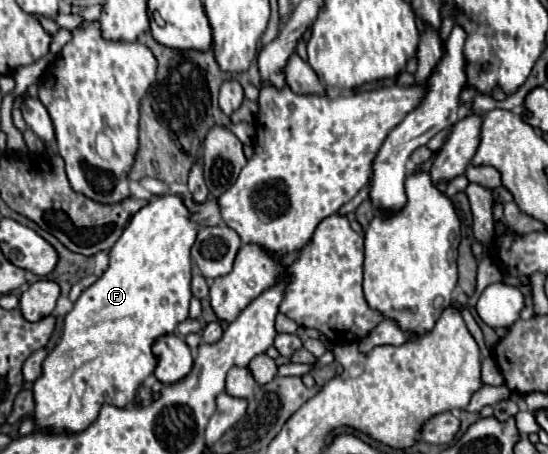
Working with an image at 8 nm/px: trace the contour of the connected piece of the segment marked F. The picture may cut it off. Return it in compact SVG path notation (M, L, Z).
M179 194L153 196L153 198L131 218L129 226L125 228L125 232L121 234L121 238L115 242L115 246L113 246L111 252L109 252L109 258L111 258L109 270L107 270L93 286L89 286L89 288L79 296L79 300L73 304L71 312L65 316L63 336L61 336L59 344L51 350L51 354L49 354L49 356L45 358L45 362L43 362L43 376L41 376L41 378L35 382L35 386L33 386L33 394L35 394L35 412L33 412L33 414L35 414L35 420L37 420L37 428L51 428L51 430L55 430L55 432L81 432L81 430L85 430L85 428L97 418L97 414L99 414L99 410L101 410L103 404L127 406L127 404L135 398L135 394L137 394L139 386L143 384L143 380L145 380L145 378L155 370L155 366L157 366L157 358L155 358L155 354L151 352L153 342L155 342L159 336L173 332L173 330L177 328L177 324L183 322L183 320L187 320L187 316L189 316L189 300L191 300L191 286L189 286L189 284L191 284L191 256L189 256L189 252L191 252L191 246L193 246L193 242L195 242L195 236L197 236L197 224L191 220L191 214L189 214L189 210L187 210L187 206L183 204L183 198L181 198Z

